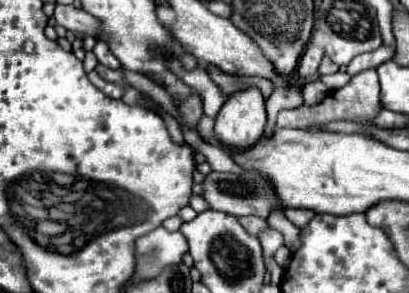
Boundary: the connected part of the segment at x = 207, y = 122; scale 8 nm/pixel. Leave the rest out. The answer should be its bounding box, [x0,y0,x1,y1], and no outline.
[198,115,215,143]

